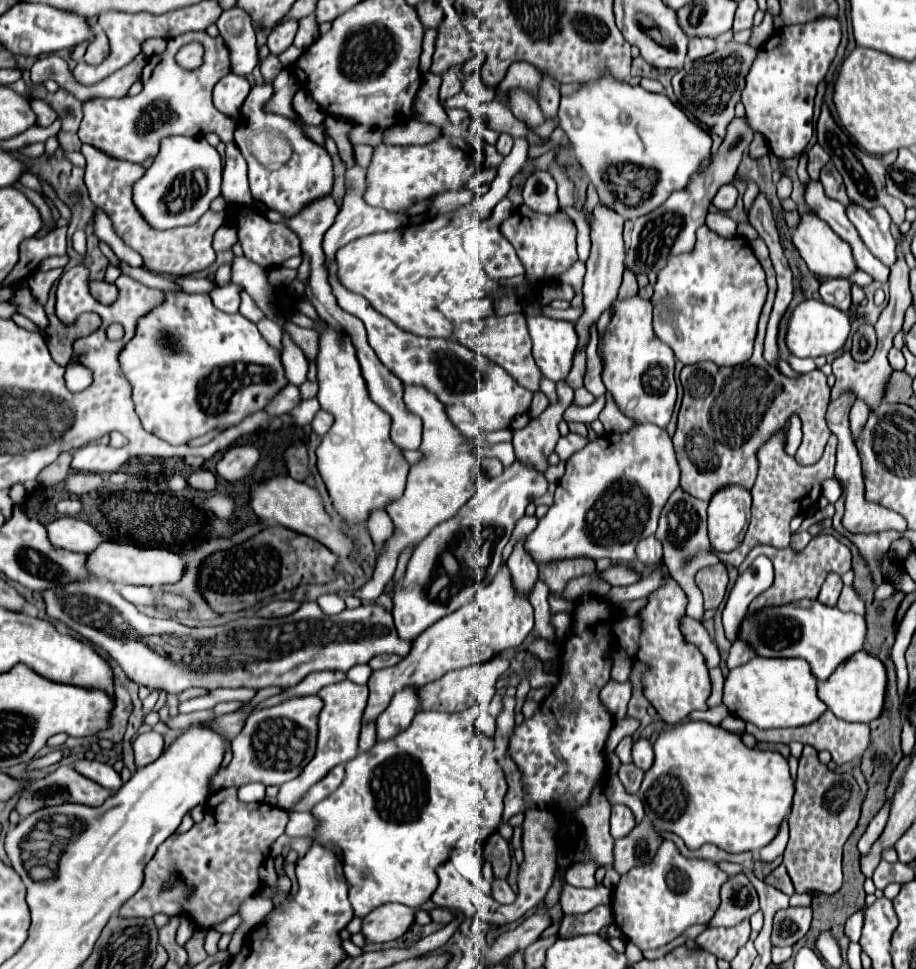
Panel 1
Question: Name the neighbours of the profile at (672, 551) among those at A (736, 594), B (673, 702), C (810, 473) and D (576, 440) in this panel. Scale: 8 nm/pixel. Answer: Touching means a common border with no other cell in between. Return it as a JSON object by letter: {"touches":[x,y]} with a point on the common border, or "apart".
{"A":"apart","B":{"touches":[683,592]},"C":{"touches":[714,554]},"D":"apart"}

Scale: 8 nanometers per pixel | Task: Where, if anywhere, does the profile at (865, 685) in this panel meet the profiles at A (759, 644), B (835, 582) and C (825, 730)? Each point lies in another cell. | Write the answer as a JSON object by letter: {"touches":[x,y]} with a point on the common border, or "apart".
{"A":{"touches":[838,664]},"B":"apart","C":{"touches":[846,720]}}

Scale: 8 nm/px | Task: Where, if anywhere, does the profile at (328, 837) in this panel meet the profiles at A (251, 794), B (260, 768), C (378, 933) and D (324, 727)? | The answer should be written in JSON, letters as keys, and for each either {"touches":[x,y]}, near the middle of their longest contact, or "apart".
{"A":"apart","B":"apart","C":{"touches":[391,902]},"D":{"touches":[353,757]}}

